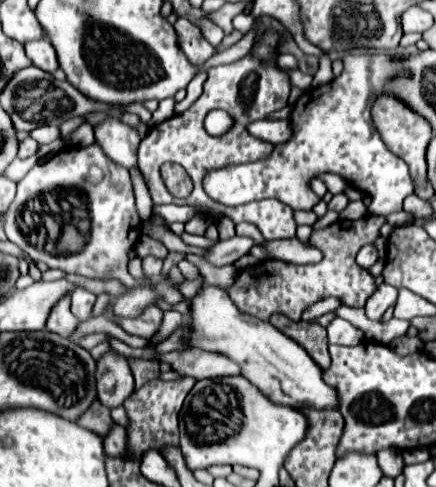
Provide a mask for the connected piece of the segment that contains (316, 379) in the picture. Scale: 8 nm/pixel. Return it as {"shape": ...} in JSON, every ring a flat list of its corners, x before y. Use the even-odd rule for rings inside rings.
{"shape":[[206,285,190,303,192,307,192,347,220,351,240,363,242,375,248,377,262,393,272,395,272,401,290,405,294,409,338,409,340,399,336,389,324,383,320,367,310,359,310,355,298,347,292,339,280,335,270,323,260,323,260,319,252,319,242,315,232,303,230,295,214,285]]}

